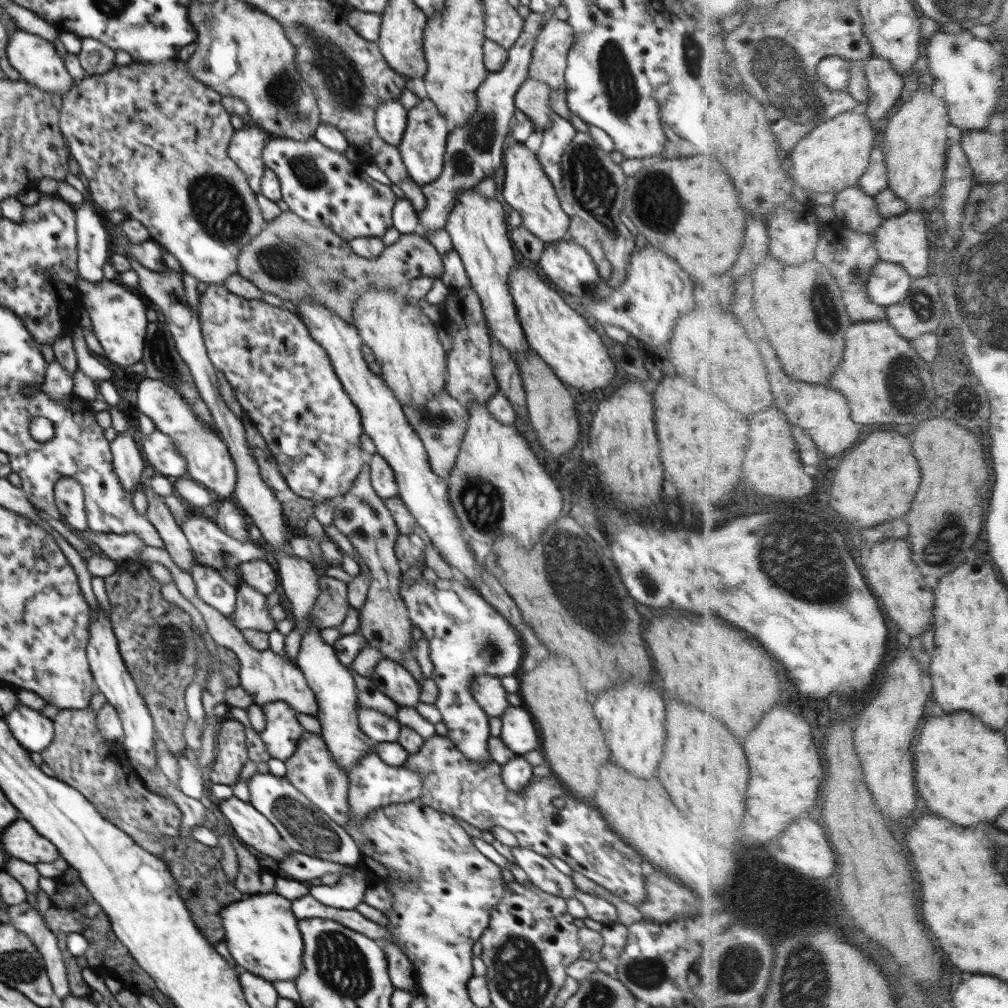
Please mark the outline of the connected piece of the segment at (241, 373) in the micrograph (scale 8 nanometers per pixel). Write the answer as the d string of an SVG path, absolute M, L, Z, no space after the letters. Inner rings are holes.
M210 284L208 291L200 294L199 298L199 319L201 322L201 331L205 340L207 356L217 370L225 374L226 380L230 382L234 390L236 398L239 400L243 410L251 419L251 422L259 430L260 434L265 438L265 442L270 452L274 455L278 468L282 473L283 479L286 480L288 486L294 491L294 494L305 499L314 500L314 502L324 502L326 500L337 500L343 494L346 494L357 476L361 473L363 464L368 462L367 455L360 448L361 434L363 426L358 408L354 406L352 399L344 390L343 384L340 382L338 375L334 372L330 357L322 346L318 344L309 333L307 326L303 323L300 316L295 315L288 309L281 309L266 303L265 301L253 298L246 299L231 293L224 285Z

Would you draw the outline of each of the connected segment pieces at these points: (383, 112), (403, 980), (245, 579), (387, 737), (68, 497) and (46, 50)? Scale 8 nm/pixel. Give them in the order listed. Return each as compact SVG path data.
M400 100L386 101L376 109L375 126L378 135L386 143L398 148L407 126L408 111Z
M377 940L387 956L387 971L391 983L395 988L409 991L413 988L420 994L420 988L417 982L417 973L415 966L411 963L402 949L399 949L392 941Z
M254 560L242 563L238 568L241 584L248 584L256 592L268 595L279 591L279 578L270 561Z
M358 702L357 719L362 732L377 743L398 740L402 725L397 717L388 716L374 708L364 708Z
M63 476L55 480L53 489L56 506L67 524L78 531L88 531L85 496L80 483L75 478Z
M3 9L4 18L12 25L12 32L8 35L5 52L9 58L10 65L20 74L21 81L38 88L43 92L68 93L73 88L75 81L67 72L64 59L60 57L53 44L42 38L22 30L16 21Z

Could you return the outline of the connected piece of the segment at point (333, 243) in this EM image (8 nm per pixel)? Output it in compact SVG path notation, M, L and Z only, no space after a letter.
M291 211L281 212L280 216L274 218L274 221L266 222L263 229L246 246L242 247L237 263L237 273L254 283L261 291L270 292L292 303L301 302L303 298L315 300L319 304L325 304L327 308L335 312L336 316L350 324L355 322L353 304L359 299L359 294L371 288L371 284L377 284L379 288L395 290L400 284L409 284L420 276L429 276L438 281L444 272L442 254L417 232L401 233L398 241L387 246L377 257L364 258L350 248L349 241L332 232L327 226L313 225Z

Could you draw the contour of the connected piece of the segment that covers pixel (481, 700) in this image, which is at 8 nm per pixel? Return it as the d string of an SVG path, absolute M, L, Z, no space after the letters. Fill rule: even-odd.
M478 676L472 680L472 697L489 716L502 716L506 707L510 706L508 693L502 687L500 677Z

